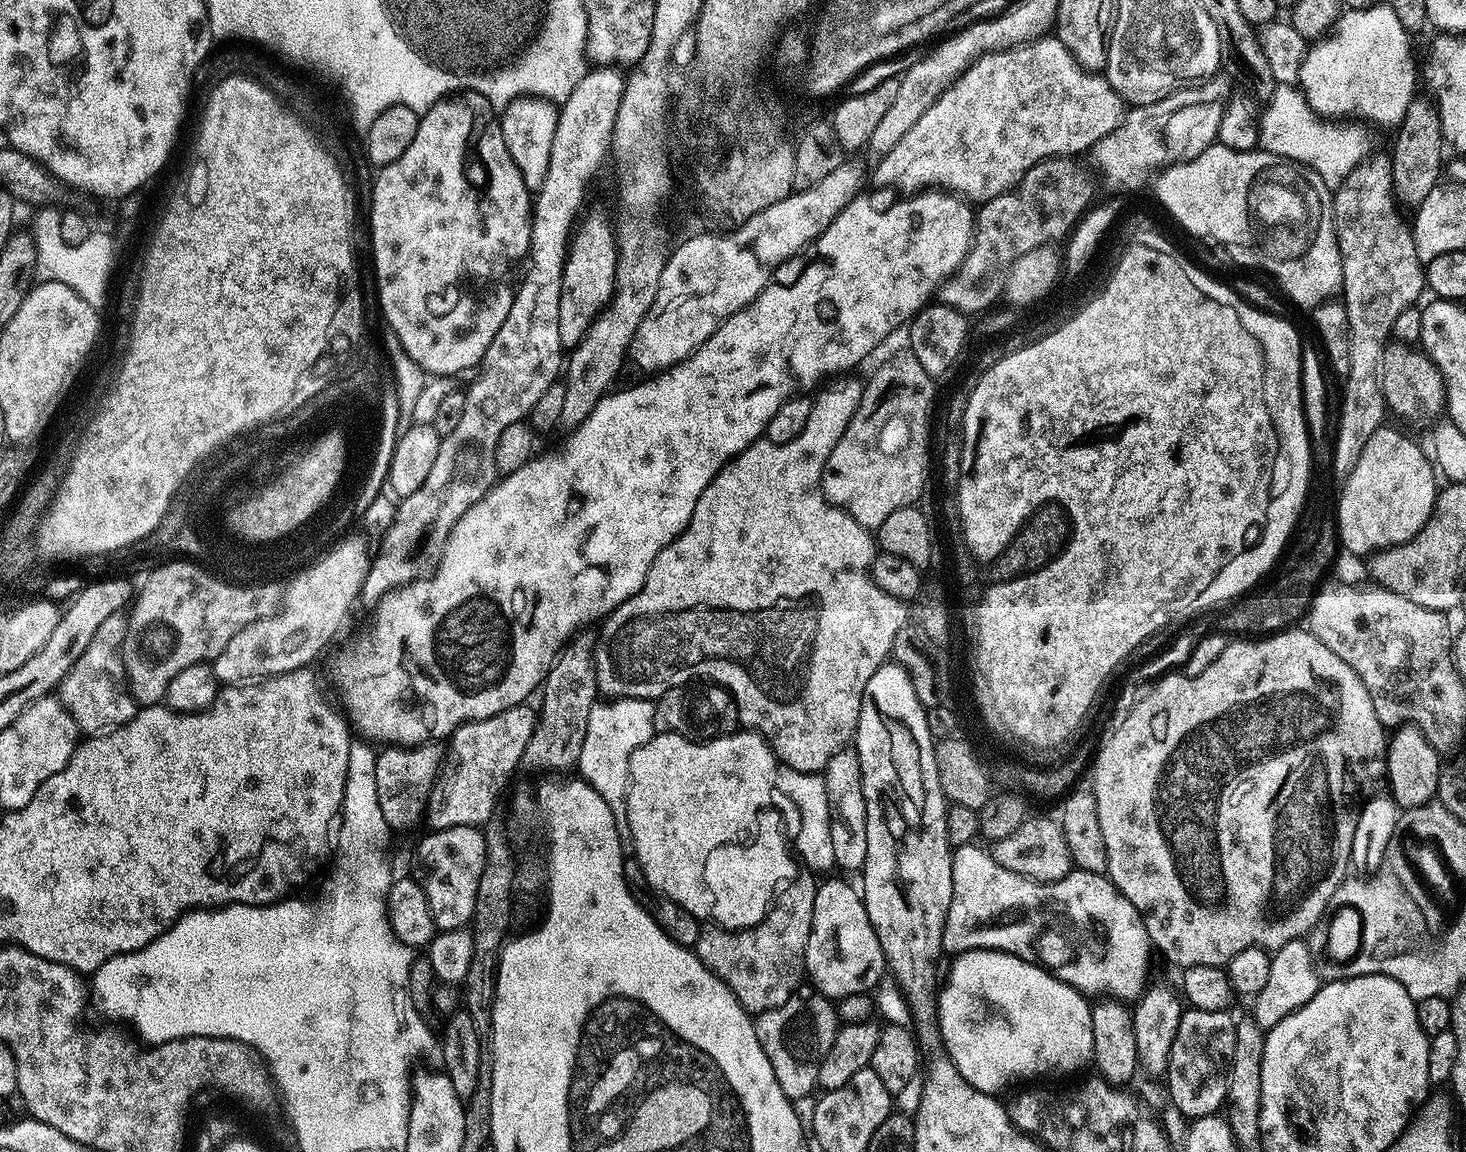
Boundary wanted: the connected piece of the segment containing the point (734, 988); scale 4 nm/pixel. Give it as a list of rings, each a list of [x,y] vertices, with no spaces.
[[[807,870],[797,871],[796,877],[782,889],[772,902],[772,907],[762,918],[760,924],[752,928],[725,928],[723,926],[704,926],[695,946],[695,954],[711,972],[716,975],[738,998],[740,1005],[750,1014],[759,1014],[782,1006],[791,996],[797,995],[800,979],[806,976],[804,959],[806,946],[810,942],[814,922],[814,894],[818,880]]]

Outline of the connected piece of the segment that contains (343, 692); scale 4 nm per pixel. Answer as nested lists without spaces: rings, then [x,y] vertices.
[[[925,190],[919,194],[909,195],[907,198],[900,198],[897,204],[892,204],[889,208],[875,208],[868,200],[857,198],[848,203],[843,210],[837,214],[828,229],[823,232],[816,241],[814,241],[814,249],[816,248],[816,260],[812,260],[800,272],[800,277],[797,278],[793,284],[776,284],[777,282],[769,283],[767,288],[763,288],[755,298],[748,303],[742,310],[738,310],[732,315],[729,320],[721,323],[720,329],[712,335],[711,338],[697,348],[692,355],[681,360],[680,363],[672,365],[671,368],[663,369],[657,374],[649,375],[648,380],[644,380],[641,384],[632,384],[629,388],[624,388],[621,392],[617,390],[609,391],[608,395],[602,397],[596,404],[596,408],[585,418],[585,420],[576,428],[571,429],[567,433],[568,437],[564,440],[564,445],[561,446],[560,452],[544,452],[533,455],[532,459],[526,462],[526,466],[522,466],[518,470],[514,470],[514,474],[497,479],[494,487],[492,487],[484,497],[478,502],[474,502],[474,506],[470,506],[470,510],[466,510],[466,514],[462,514],[462,518],[458,518],[458,522],[454,526],[454,530],[450,534],[450,538],[444,547],[444,553],[440,556],[440,561],[437,562],[434,571],[416,580],[409,581],[408,584],[402,584],[399,588],[391,588],[390,591],[383,596],[381,600],[376,601],[374,607],[371,609],[372,621],[361,630],[356,636],[356,641],[353,644],[348,644],[336,657],[332,660],[332,684],[336,687],[336,692],[340,695],[339,707],[342,709],[343,715],[346,717],[349,725],[353,729],[356,728],[361,737],[365,741],[375,742],[380,746],[417,746],[424,745],[429,742],[440,742],[445,738],[451,737],[452,733],[462,724],[467,724],[471,720],[485,720],[488,716],[494,714],[502,714],[502,710],[510,710],[514,706],[523,703],[529,699],[528,695],[532,691],[539,689],[546,677],[548,671],[552,668],[552,663],[555,662],[556,657],[560,655],[561,650],[564,648],[566,638],[573,635],[574,630],[583,629],[591,620],[595,622],[603,621],[604,617],[611,614],[615,608],[622,606],[622,602],[626,602],[634,594],[640,592],[642,582],[646,582],[646,574],[650,574],[650,566],[654,566],[654,558],[658,558],[660,551],[664,549],[670,542],[674,542],[674,538],[678,538],[683,532],[684,527],[690,522],[690,518],[694,514],[694,506],[698,506],[698,502],[702,498],[702,490],[706,490],[706,486],[710,484],[719,469],[723,468],[725,463],[732,459],[733,455],[742,450],[750,447],[755,440],[761,439],[768,431],[768,423],[770,418],[774,418],[774,413],[777,412],[778,406],[782,406],[782,402],[786,402],[791,398],[797,389],[812,390],[819,380],[827,381],[829,378],[835,377],[837,374],[844,374],[847,368],[852,368],[859,362],[860,356],[868,355],[892,330],[892,327],[899,322],[900,316],[904,322],[909,321],[916,315],[917,311],[925,307],[928,295],[935,293],[940,285],[960,267],[960,264],[966,258],[969,248],[972,246],[974,239],[974,212],[961,197],[955,194],[949,194],[943,190]]]

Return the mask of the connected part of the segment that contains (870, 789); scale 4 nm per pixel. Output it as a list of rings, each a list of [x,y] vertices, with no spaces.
[[[885,662],[881,668],[874,670],[870,682],[866,682],[866,690],[862,698],[862,706],[858,714],[856,731],[854,733],[854,747],[860,756],[860,769],[862,770],[862,794],[866,798],[866,862],[862,869],[864,876],[864,888],[862,895],[866,914],[870,914],[870,922],[878,934],[878,942],[882,946],[884,963],[887,971],[896,977],[896,984],[908,1003],[911,1023],[914,1025],[914,1035],[919,1047],[925,1053],[940,1052],[942,1041],[940,1038],[940,1025],[938,1023],[938,980],[936,984],[936,959],[942,956],[944,946],[944,923],[946,914],[950,910],[952,901],[952,854],[953,845],[948,842],[948,810],[949,801],[944,798],[942,782],[938,782],[938,762],[936,761],[936,744],[930,734],[928,725],[928,714],[921,704],[918,694],[914,694],[914,686],[910,682],[910,674],[902,670],[902,666],[895,662]]]

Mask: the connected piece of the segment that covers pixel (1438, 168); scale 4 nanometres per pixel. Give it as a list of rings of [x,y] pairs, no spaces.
[[[1421,96],[1413,98],[1398,126],[1394,148],[1390,150],[1392,189],[1397,201],[1404,206],[1405,204],[1419,206],[1426,198],[1426,194],[1430,194],[1430,190],[1438,186],[1444,170],[1444,159],[1442,160],[1444,139],[1441,134],[1441,120],[1438,118],[1433,101],[1429,97],[1426,98],[1421,98]]]

